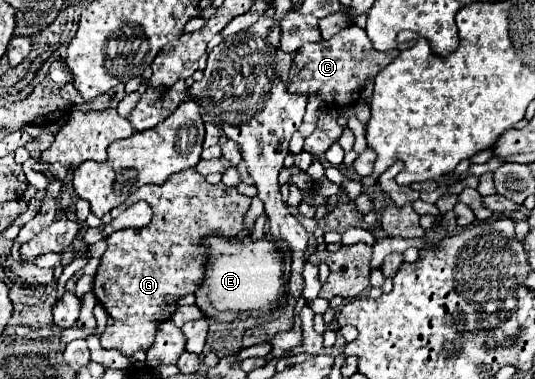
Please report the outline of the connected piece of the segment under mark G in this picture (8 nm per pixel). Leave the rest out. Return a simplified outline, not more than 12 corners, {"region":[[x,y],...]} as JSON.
{"region":[[195,169],[139,187],[143,229],[107,237],[93,283],[105,349],[147,351],[199,289],[205,235],[251,205]]}

